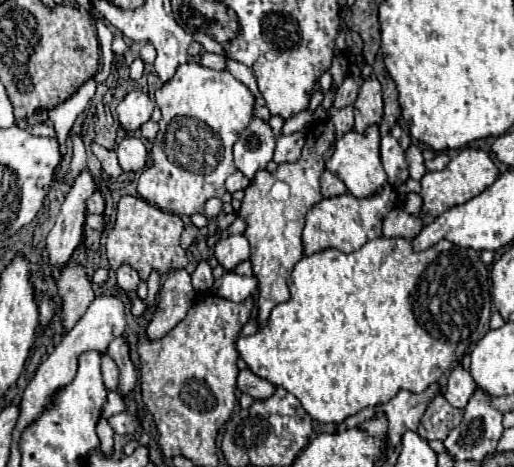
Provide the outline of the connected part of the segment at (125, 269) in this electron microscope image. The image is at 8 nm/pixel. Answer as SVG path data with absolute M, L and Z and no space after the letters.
M121 264L115 272L117 276L117 284L125 290L125 292L131 292L131 290L137 290L137 284L139 284L139 274L133 266L129 264Z

